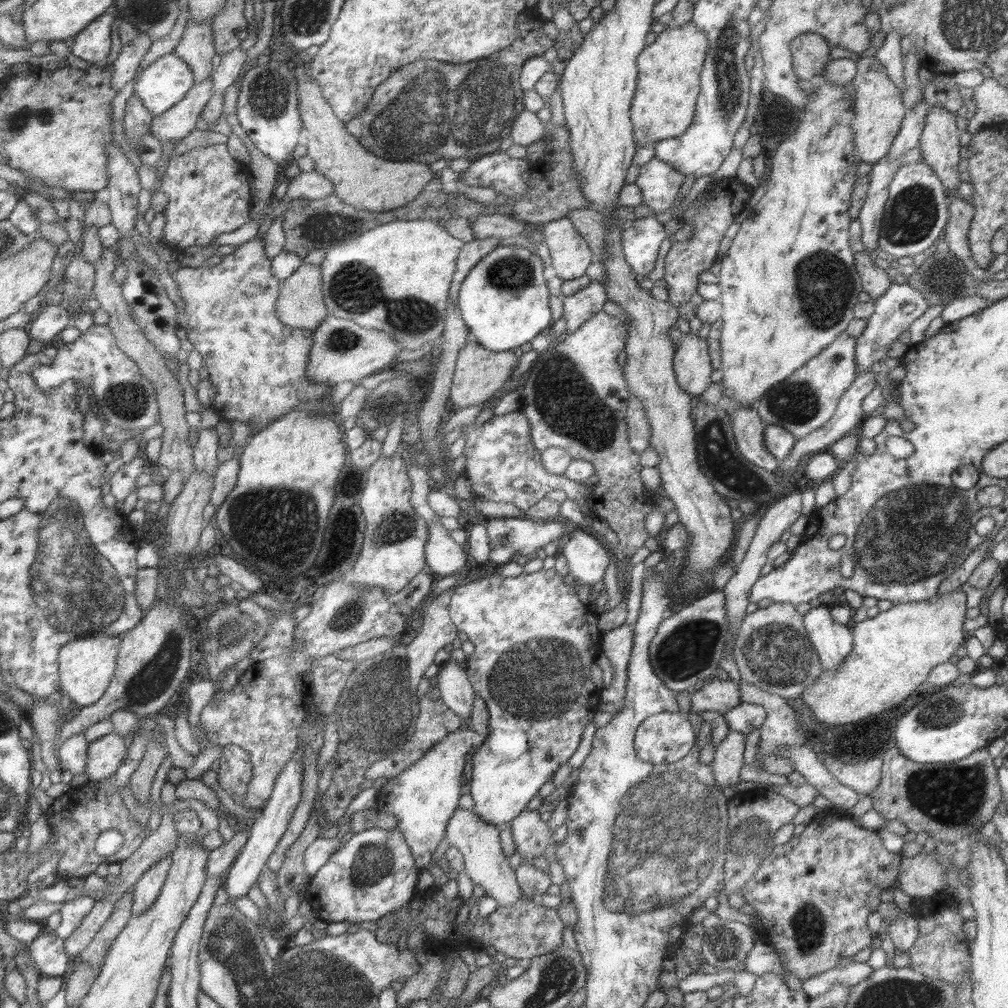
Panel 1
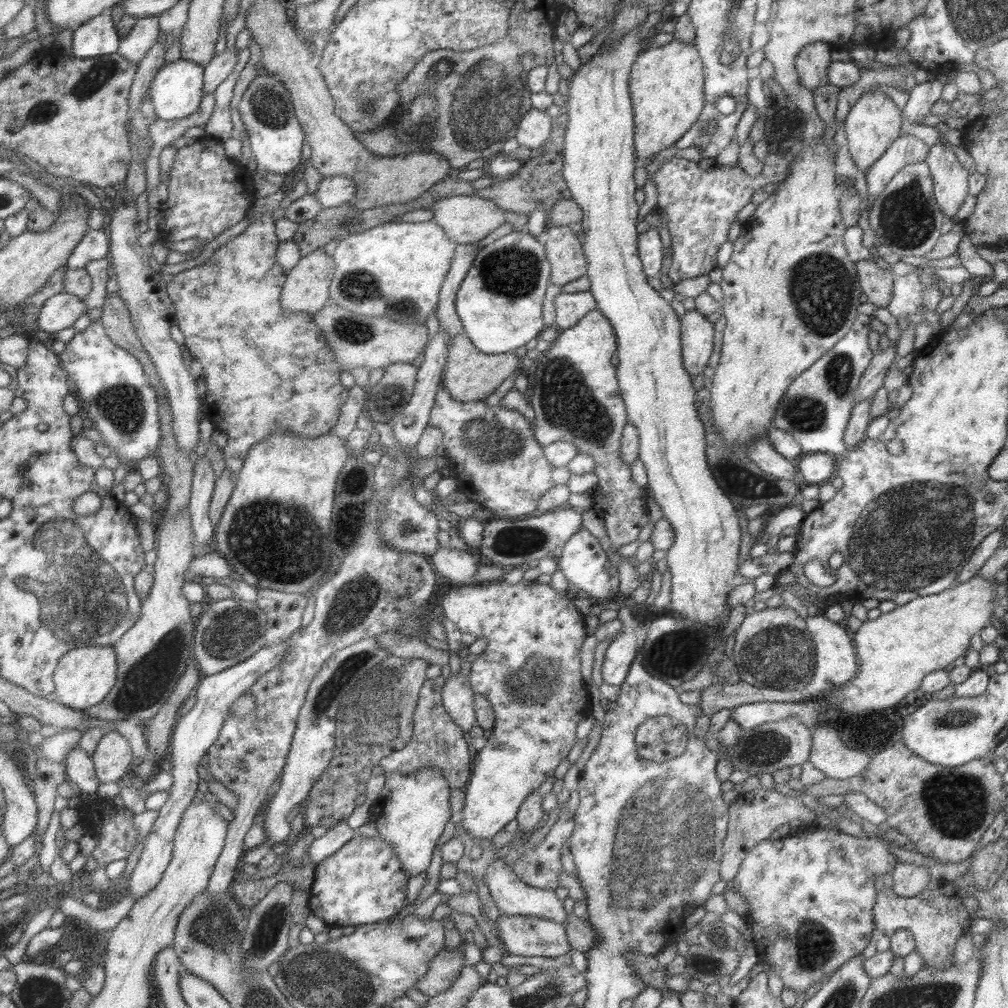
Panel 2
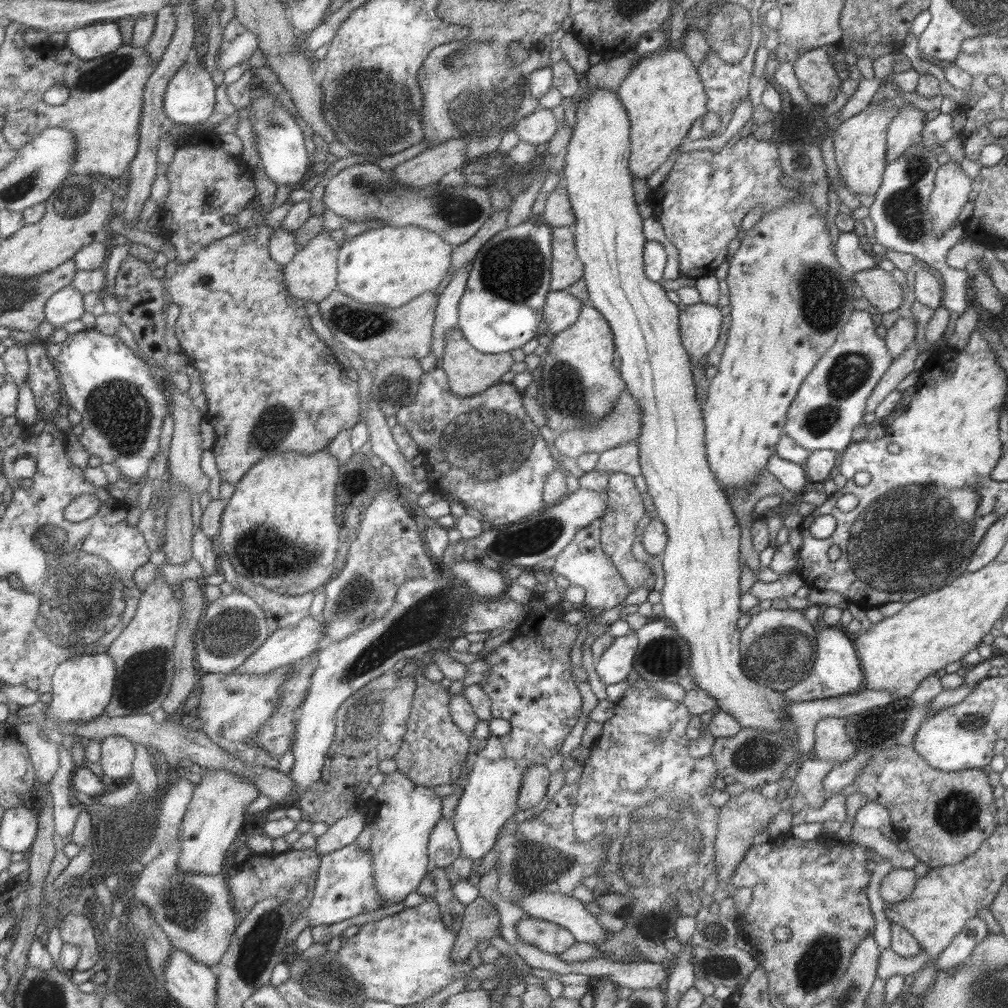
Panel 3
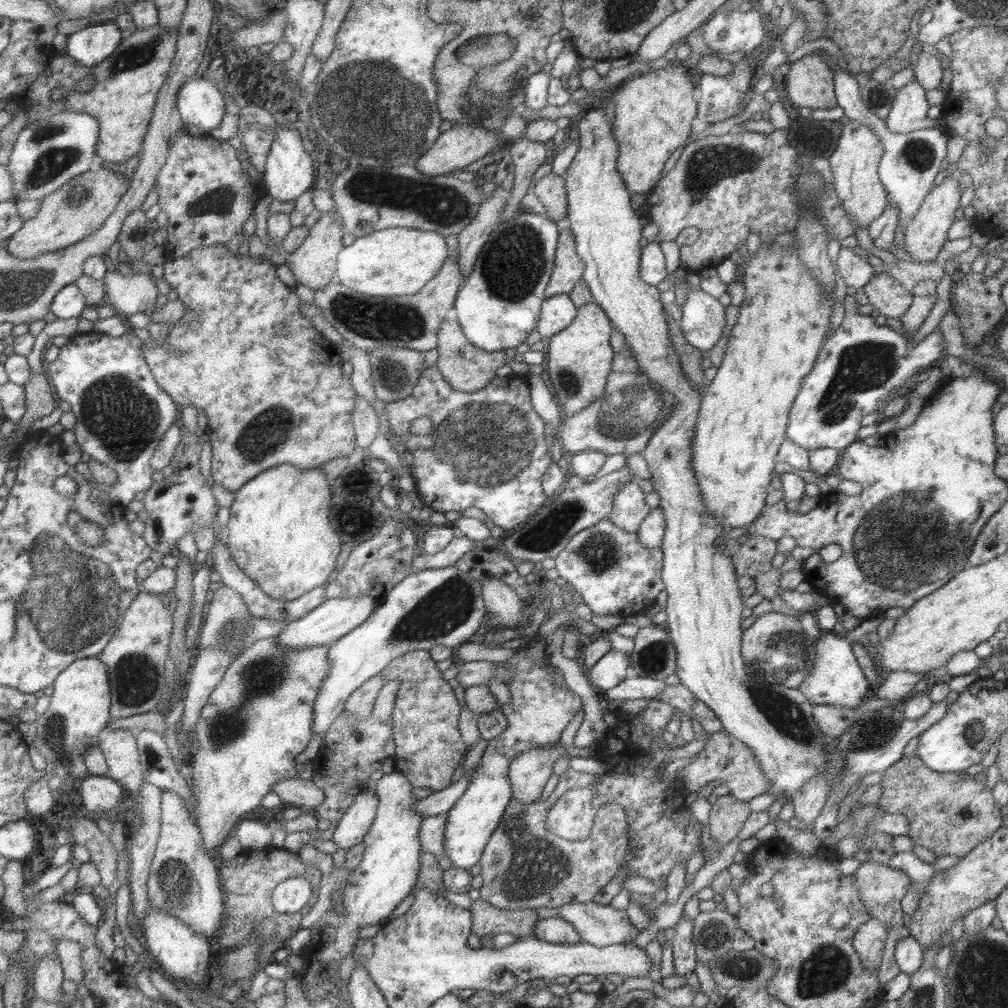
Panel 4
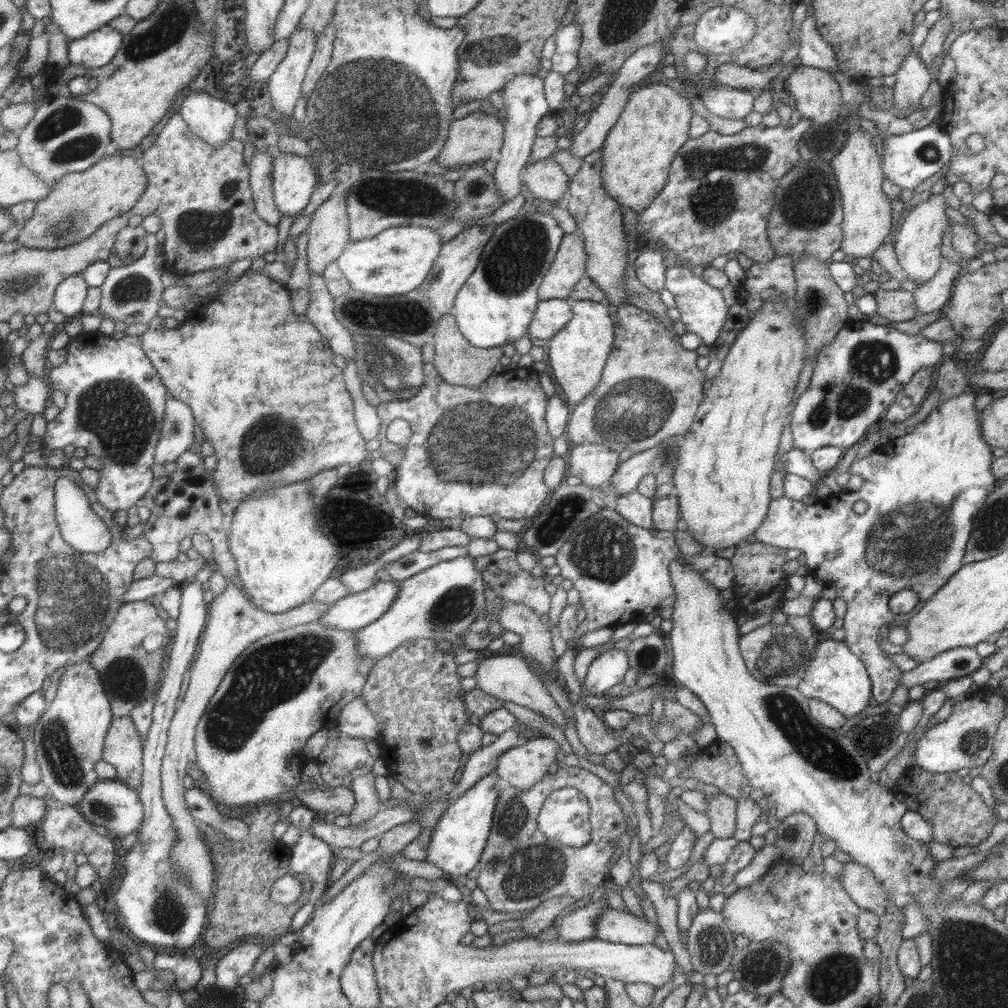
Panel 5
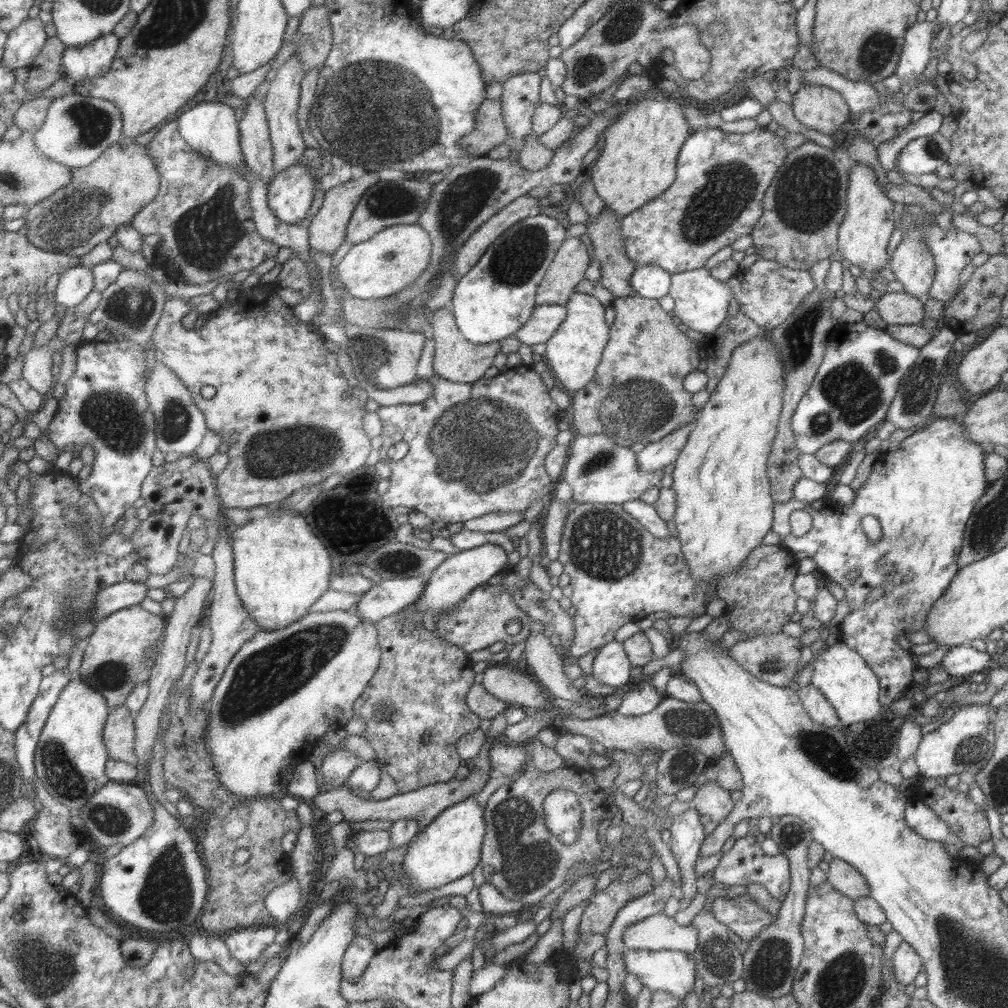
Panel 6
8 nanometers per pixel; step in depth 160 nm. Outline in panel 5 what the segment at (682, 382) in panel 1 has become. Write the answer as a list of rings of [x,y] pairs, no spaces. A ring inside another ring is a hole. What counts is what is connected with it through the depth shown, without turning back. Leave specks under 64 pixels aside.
[[[683,265],[668,266],[664,272],[664,280],[665,289],[674,296],[675,308],[680,313],[680,322],[686,332],[697,334],[702,344],[710,347],[719,336],[728,310],[720,290],[703,283],[700,277],[691,274],[691,268]]]

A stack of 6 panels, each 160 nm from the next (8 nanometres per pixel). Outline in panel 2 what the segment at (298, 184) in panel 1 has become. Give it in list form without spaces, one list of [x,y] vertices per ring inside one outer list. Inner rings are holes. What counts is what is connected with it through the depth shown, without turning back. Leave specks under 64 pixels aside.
[[[344,176],[323,177],[316,184],[314,195],[323,208],[336,207],[343,203],[351,204],[354,186],[352,180]]]

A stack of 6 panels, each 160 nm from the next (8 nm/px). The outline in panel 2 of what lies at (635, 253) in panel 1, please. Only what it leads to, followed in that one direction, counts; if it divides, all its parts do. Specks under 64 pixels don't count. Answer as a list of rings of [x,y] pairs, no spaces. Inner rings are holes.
[[[649,226],[643,232],[638,234],[637,252],[641,261],[642,272],[647,276],[658,277],[663,253],[659,241],[658,227]]]

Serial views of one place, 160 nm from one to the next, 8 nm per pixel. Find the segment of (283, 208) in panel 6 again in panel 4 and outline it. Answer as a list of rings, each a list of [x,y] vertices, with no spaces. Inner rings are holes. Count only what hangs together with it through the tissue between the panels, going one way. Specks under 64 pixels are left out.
[[[277,127],[277,134],[273,138],[268,156],[265,159],[262,170],[262,184],[265,186],[264,194],[279,201],[295,200],[299,193],[312,188],[313,162],[309,154],[303,150],[301,141],[303,138],[295,130]]]

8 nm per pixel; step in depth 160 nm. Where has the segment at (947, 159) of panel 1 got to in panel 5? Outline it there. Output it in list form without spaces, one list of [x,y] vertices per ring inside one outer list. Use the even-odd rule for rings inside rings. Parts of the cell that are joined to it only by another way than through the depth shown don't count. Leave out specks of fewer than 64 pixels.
[[[926,193],[924,196],[912,203],[910,210],[905,215],[903,222],[898,226],[899,230],[895,236],[892,246],[899,264],[906,272],[907,280],[915,282],[918,286],[930,280],[939,270],[942,256],[939,253],[941,238],[945,234],[945,228],[949,224],[946,214],[948,204],[941,193],[932,195]]]

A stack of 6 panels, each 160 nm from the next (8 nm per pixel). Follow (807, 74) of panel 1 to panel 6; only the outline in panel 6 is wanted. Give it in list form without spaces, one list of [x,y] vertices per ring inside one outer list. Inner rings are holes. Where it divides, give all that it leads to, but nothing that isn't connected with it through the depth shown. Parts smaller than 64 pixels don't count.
[[[801,84],[799,89],[791,94],[792,101],[790,107],[794,117],[805,127],[811,130],[817,130],[821,134],[832,137],[835,130],[839,128],[841,122],[845,122],[851,115],[846,100],[837,92],[827,86],[819,84]]]

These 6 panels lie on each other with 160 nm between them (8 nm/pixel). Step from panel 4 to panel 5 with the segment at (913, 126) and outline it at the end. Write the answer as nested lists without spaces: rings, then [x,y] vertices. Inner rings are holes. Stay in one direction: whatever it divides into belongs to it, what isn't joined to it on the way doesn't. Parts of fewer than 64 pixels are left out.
[[[911,48],[911,52],[905,57],[901,67],[895,71],[895,85],[892,88],[892,105],[897,110],[895,116],[906,108],[916,110],[920,98],[933,81],[929,70],[925,69],[916,55],[917,49]]]

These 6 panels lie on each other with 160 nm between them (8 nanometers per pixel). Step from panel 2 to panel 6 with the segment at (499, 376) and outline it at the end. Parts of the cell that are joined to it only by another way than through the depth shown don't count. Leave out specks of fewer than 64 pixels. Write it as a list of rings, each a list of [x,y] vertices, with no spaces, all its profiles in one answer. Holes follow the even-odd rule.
[[[441,307],[432,313],[431,327],[432,339],[434,340],[434,357],[432,369],[441,378],[451,382],[471,384],[483,379],[483,372],[493,366],[495,354],[499,354],[499,341],[487,344],[471,344],[465,340],[458,331],[450,307]]]

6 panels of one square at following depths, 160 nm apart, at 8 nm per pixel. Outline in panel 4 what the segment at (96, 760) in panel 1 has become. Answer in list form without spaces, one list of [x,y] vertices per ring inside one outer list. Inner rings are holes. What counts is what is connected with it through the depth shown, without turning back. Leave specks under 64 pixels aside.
[[[123,728],[105,730],[97,743],[108,769],[106,777],[117,781],[127,792],[135,796],[144,779],[139,765],[137,737],[134,736],[134,732]]]

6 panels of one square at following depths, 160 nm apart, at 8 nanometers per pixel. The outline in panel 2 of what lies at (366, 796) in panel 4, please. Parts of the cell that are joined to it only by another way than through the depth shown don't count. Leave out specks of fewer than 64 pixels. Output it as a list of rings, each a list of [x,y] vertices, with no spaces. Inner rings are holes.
[[[346,821],[338,822],[327,828],[327,832],[314,838],[308,847],[308,859],[312,864],[319,864],[324,858],[337,852],[348,840],[357,834],[356,830],[347,827]]]

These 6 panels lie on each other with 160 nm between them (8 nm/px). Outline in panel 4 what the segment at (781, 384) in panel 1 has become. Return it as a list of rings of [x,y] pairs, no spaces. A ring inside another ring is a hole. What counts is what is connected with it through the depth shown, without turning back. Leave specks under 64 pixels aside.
[[[845,295],[842,306],[844,315],[841,323],[822,343],[815,364],[803,379],[789,411],[785,436],[805,450],[834,448],[841,452],[846,446],[859,440],[856,434],[861,427],[859,423],[861,418],[874,410],[883,408],[886,403],[883,400],[893,389],[899,387],[901,391],[906,391],[915,375],[924,368],[929,369],[945,354],[943,349],[946,344],[938,328],[925,336],[923,340],[919,340],[917,344],[911,344],[908,347],[907,338],[897,334],[886,325],[875,325],[874,319],[869,315],[857,313],[859,304],[855,296]]]

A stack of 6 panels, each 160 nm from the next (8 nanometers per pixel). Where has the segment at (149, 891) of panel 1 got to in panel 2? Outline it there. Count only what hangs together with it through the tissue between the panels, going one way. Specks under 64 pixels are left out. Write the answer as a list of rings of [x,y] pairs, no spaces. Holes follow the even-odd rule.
[[[289,638],[279,641],[275,645],[263,645],[257,652],[254,652],[249,658],[237,662],[221,672],[204,676],[198,682],[195,690],[195,703],[193,707],[184,715],[177,718],[168,753],[166,755],[173,768],[169,774],[173,777],[172,785],[168,790],[168,799],[165,804],[159,808],[157,818],[152,824],[151,830],[146,834],[145,844],[140,857],[135,864],[132,872],[129,874],[127,894],[137,900],[145,896],[147,892],[153,890],[155,885],[161,880],[163,871],[167,868],[172,857],[172,840],[175,829],[180,821],[180,816],[184,814],[185,809],[190,806],[191,799],[197,788],[198,772],[197,768],[205,757],[205,752],[215,742],[218,737],[223,721],[228,716],[229,707],[255,682],[260,675],[273,668],[283,658],[286,651],[286,644]]]

